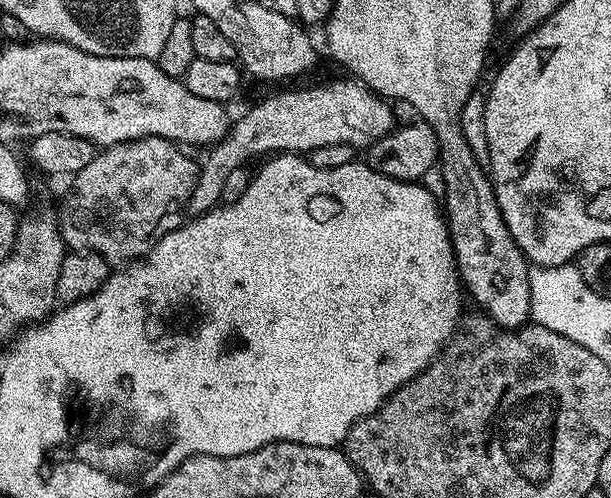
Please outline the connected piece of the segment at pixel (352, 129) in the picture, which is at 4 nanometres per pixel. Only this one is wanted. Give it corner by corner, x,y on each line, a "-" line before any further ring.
345,78
346,80
330,80
327,84
314,84
311,88
294,88
298,86
290,86
287,92
276,92
272,96
266,96
259,104
254,104
246,113
243,114
239,120
235,119
230,125
230,130
226,136
219,140
217,144
209,149
210,152
206,156
206,161
201,161
198,169
198,177
194,183
194,189
190,195
190,201
185,206
185,211
191,217
203,216
205,212
211,212
213,208
219,207
222,204
222,191
224,190
224,181
228,178
228,174
232,174
232,170
243,167
253,156
265,157
267,154
309,154
312,150
316,150
320,146
336,146
337,144
350,144
356,150
365,150
370,145
375,144
380,138
384,138
384,134
388,134
396,126
396,119
394,120
394,112
392,109
391,101
381,97
378,93
373,92
371,88
367,88
365,84
353,79

